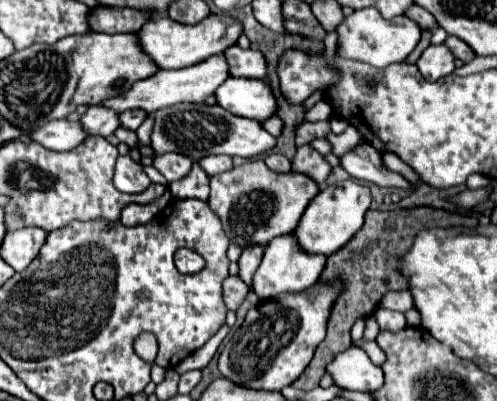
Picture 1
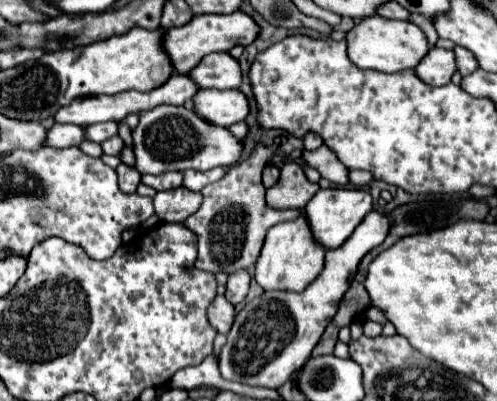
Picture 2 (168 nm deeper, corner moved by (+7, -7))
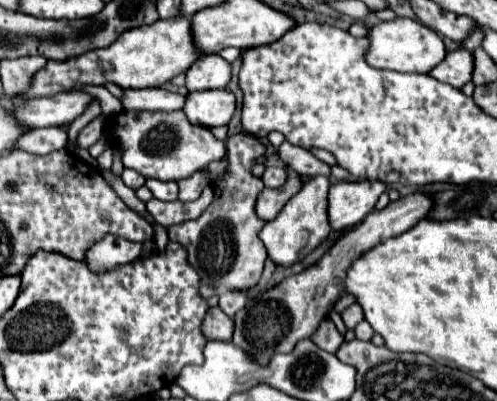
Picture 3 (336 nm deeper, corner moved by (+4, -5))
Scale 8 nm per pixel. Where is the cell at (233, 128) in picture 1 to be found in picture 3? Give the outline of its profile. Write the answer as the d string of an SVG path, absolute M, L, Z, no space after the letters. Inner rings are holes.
M124 110L114 118L108 118L108 132L116 144L124 148L122 162L126 168L140 172L144 178L156 180L180 180L198 170L204 170L210 162L226 156L226 144L218 140L208 128L190 124L182 110L174 112L148 112L148 110Z

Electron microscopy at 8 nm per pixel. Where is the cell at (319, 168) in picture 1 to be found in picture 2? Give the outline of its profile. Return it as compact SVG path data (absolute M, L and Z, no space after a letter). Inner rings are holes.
M287 162L281 168L279 182L267 190L265 200L271 208L281 208L281 210L305 208L317 190L319 190L319 184L309 182L299 164Z

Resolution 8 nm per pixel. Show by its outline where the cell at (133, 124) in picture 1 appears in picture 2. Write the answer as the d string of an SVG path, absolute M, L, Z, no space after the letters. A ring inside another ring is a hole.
M101 122L101 124L91 124L85 128L85 140L101 144L103 140L111 138L117 134L117 124L115 122Z

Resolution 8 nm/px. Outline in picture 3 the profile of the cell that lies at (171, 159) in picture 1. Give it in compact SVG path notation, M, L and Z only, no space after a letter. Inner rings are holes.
M154 178L152 180L146 180L146 186L152 190L154 198L158 200L176 200L178 198L178 184L176 182L156 182Z

